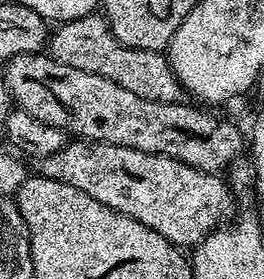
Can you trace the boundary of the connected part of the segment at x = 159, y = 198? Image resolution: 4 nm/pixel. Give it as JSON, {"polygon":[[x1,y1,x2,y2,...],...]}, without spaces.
{"polygon":[[73,140,53,154,42,157,39,164,40,177,59,180,63,184,71,184,71,188,79,188,79,192,87,192,91,200,99,200,99,204,115,212,123,212,139,220,139,224,147,224,147,228,159,232,159,236,163,236,178,248,196,247,206,234,216,230,234,213,233,194,225,187,221,176,207,170,196,170,166,154,139,152,135,148,106,142]]}

